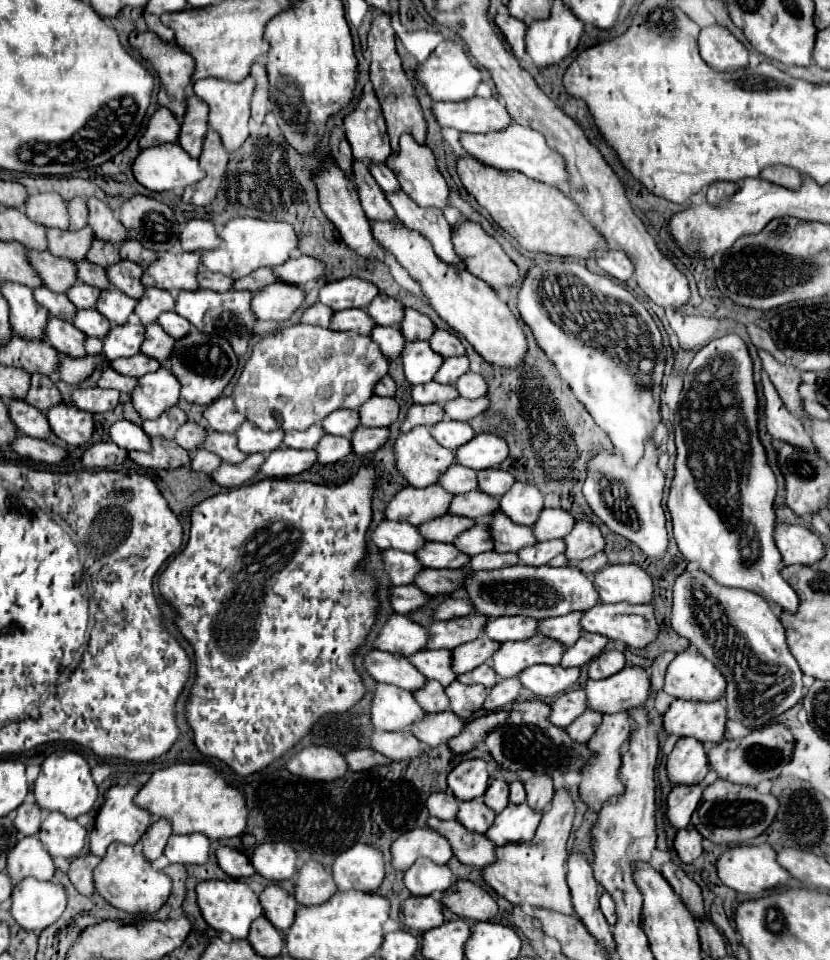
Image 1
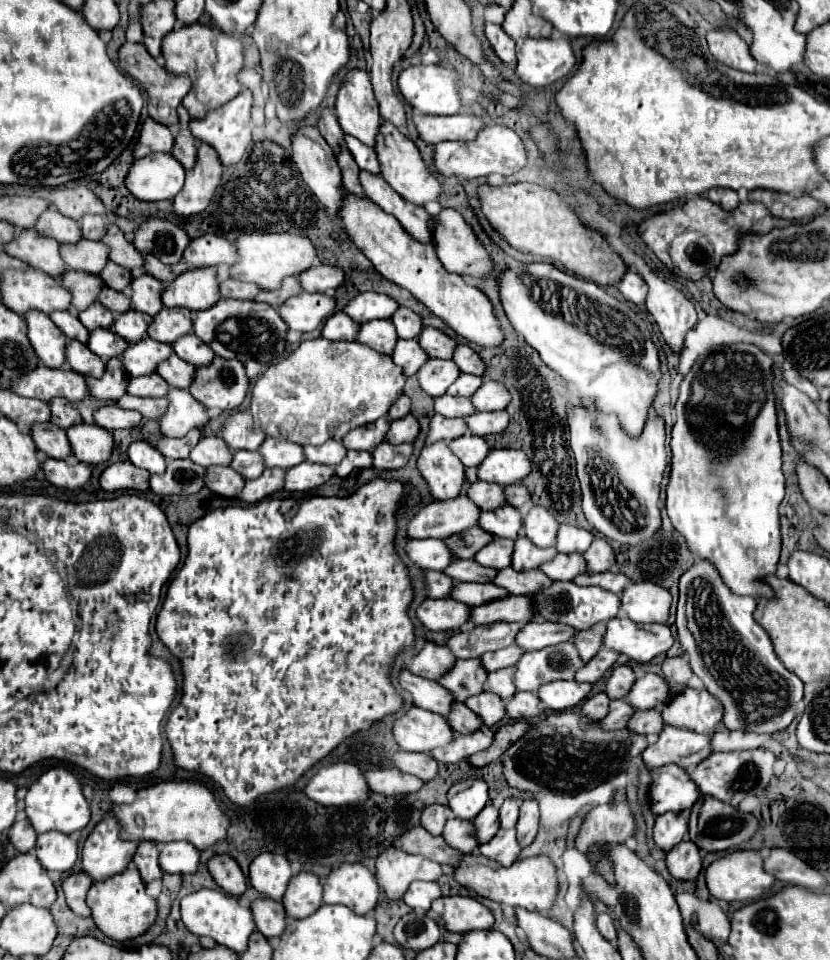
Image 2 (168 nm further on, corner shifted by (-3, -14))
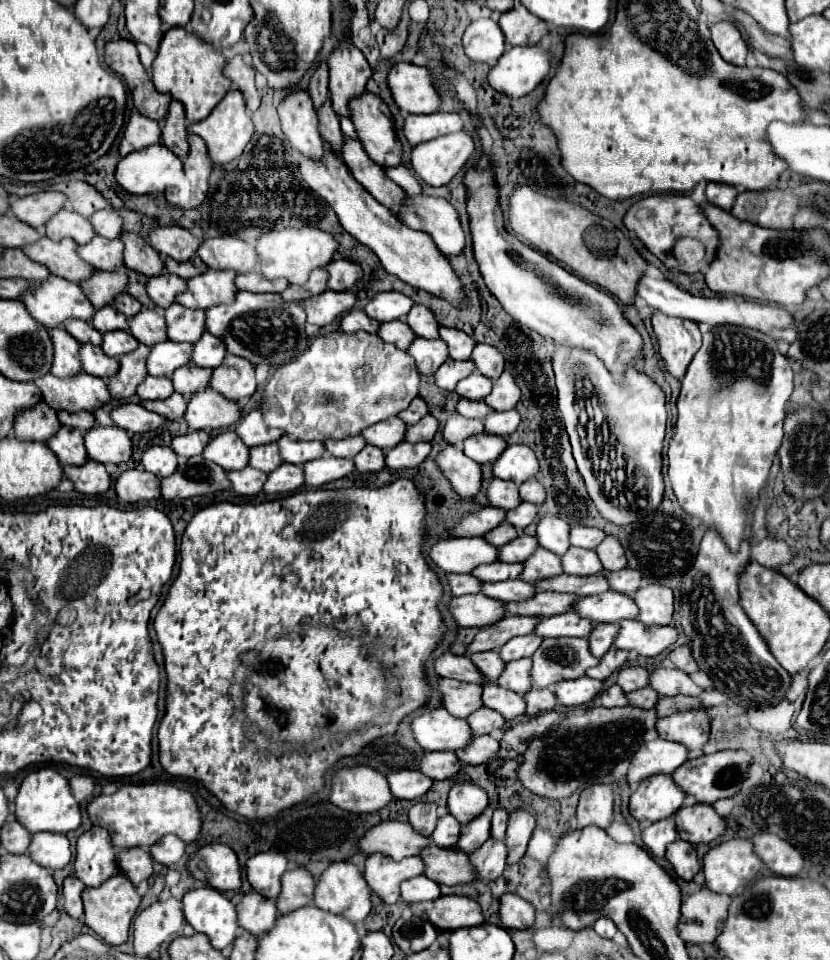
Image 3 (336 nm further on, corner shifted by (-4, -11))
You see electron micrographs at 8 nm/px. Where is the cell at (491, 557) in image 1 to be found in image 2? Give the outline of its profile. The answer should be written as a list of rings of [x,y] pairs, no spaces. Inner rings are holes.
[[[504,568],[494,578],[496,586],[506,588],[510,594],[534,594],[534,590],[542,590],[550,586],[550,578],[542,574],[540,570],[528,570],[528,572],[516,572],[512,568]]]

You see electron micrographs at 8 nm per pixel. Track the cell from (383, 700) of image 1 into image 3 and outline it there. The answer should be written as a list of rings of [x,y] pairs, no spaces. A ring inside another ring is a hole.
[[[443,707],[417,715],[411,723],[411,731],[425,751],[455,751],[471,739],[467,721],[453,717]]]

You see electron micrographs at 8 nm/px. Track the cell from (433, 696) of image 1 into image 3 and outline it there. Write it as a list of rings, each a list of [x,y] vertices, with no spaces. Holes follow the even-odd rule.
[[[481,707],[467,717],[467,723],[473,735],[485,735],[485,733],[497,733],[505,725],[505,719],[497,711]]]

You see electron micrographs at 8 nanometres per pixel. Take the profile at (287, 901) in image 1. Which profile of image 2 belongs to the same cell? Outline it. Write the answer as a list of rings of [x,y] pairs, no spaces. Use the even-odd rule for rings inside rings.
[[[258,898],[250,904],[250,910],[254,914],[254,922],[256,928],[268,938],[278,938],[284,928],[286,928],[286,914],[284,914],[284,906],[276,900],[270,898]]]

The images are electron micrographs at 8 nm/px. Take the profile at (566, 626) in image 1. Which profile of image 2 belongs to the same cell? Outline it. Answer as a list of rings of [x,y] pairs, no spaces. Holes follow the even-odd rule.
[[[600,622],[600,624],[594,624],[592,628],[586,628],[586,630],[580,630],[576,632],[574,636],[574,644],[580,652],[580,658],[584,662],[588,662],[590,658],[594,658],[594,654],[602,648],[602,634],[606,632],[606,626]]]

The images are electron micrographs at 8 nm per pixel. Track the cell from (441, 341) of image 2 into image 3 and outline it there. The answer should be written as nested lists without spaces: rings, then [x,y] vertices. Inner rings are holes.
[[[439,327],[439,339],[447,343],[451,359],[469,359],[473,347],[477,345],[467,333],[449,327]]]

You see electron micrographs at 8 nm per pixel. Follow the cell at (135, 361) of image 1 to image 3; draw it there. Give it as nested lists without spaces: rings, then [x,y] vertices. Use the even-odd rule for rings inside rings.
[[[145,377],[137,387],[139,399],[167,399],[173,393],[173,383],[169,377]]]

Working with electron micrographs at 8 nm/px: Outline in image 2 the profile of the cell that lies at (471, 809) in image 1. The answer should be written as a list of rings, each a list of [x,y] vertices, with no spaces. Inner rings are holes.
[[[460,818],[448,820],[442,836],[446,838],[448,846],[464,854],[472,852],[478,846],[478,840],[474,838],[474,824],[470,820],[460,820]]]

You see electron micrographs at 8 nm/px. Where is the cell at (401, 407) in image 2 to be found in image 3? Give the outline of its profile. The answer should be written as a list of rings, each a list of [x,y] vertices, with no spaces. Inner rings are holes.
[[[415,397],[407,409],[403,409],[401,413],[397,413],[397,417],[403,419],[407,425],[411,425],[411,423],[417,423],[427,413],[429,413],[427,411],[427,403],[421,397]]]

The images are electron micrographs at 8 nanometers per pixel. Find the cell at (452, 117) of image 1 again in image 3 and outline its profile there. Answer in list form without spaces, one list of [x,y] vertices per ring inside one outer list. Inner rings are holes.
[[[431,113],[431,115],[405,115],[403,133],[411,145],[431,141],[435,137],[457,133],[463,129],[463,119],[459,113]]]

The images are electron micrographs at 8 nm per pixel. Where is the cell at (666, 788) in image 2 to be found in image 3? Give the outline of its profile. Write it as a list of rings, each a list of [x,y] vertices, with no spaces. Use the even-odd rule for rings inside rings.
[[[657,773],[647,777],[647,789],[643,789],[643,781],[633,791],[633,805],[629,805],[631,815],[641,821],[659,821],[673,817],[677,809],[681,809],[685,801],[685,793],[679,791],[679,785],[671,775]],[[647,803],[647,805],[645,805]]]

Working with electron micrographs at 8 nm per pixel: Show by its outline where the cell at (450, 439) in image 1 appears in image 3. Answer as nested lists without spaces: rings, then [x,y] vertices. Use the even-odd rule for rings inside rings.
[[[481,433],[481,435],[473,435],[473,437],[467,437],[463,441],[463,451],[469,459],[477,461],[479,465],[483,463],[493,463],[501,451],[507,447],[505,439],[503,437],[497,437],[497,435],[489,435],[489,433]]]

